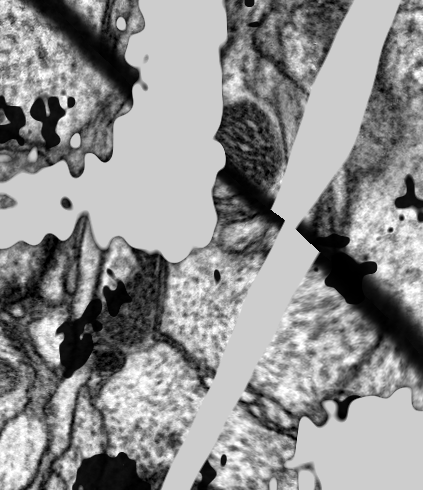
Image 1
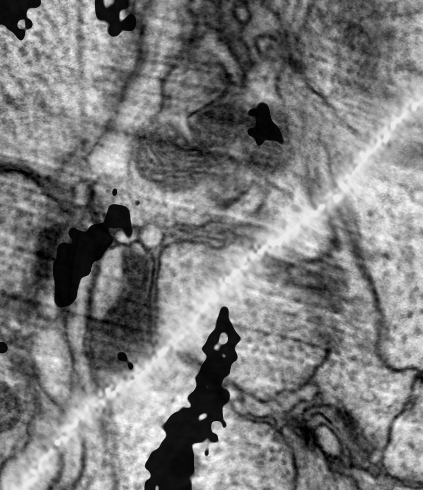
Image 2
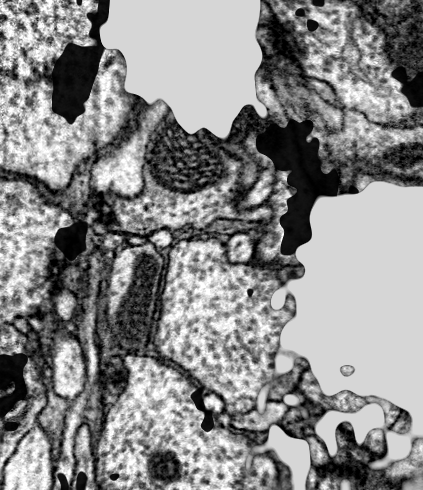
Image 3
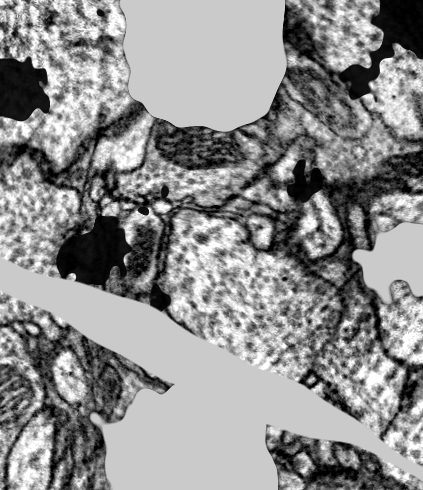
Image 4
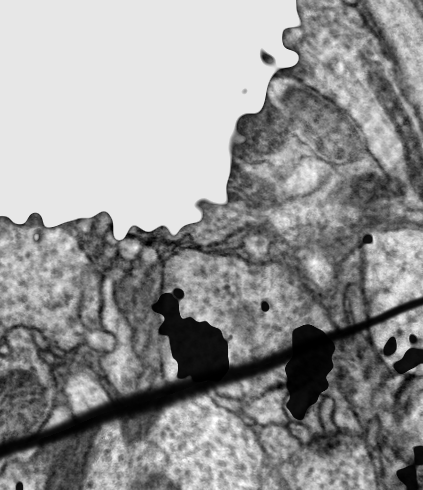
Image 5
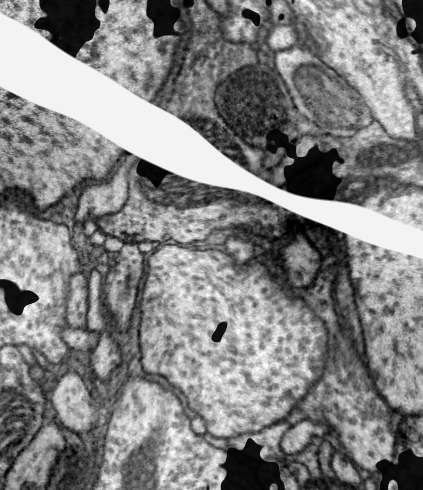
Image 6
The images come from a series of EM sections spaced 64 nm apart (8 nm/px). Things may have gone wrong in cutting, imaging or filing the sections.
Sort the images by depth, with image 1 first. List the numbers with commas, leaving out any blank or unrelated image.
1, 2, 3, 4, 6, 5

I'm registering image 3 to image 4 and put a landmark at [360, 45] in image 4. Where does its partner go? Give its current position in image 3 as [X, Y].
[340, 51]

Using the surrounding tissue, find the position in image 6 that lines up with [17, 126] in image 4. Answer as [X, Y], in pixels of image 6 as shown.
[6, 168]

